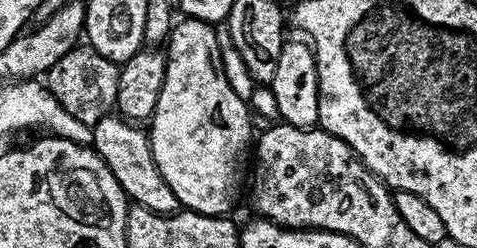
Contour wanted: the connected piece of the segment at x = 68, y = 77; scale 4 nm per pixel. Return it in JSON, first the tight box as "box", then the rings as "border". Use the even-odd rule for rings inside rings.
{"box":[43,43,120,127],"border":[[[79,43],[67,51],[63,59],[57,60],[55,67],[47,70],[43,75],[43,84],[51,91],[51,95],[55,95],[55,99],[59,99],[59,107],[63,107],[67,115],[75,115],[79,123],[92,127],[114,112],[120,74],[118,62],[99,55],[99,51],[95,51],[88,43]]]}

